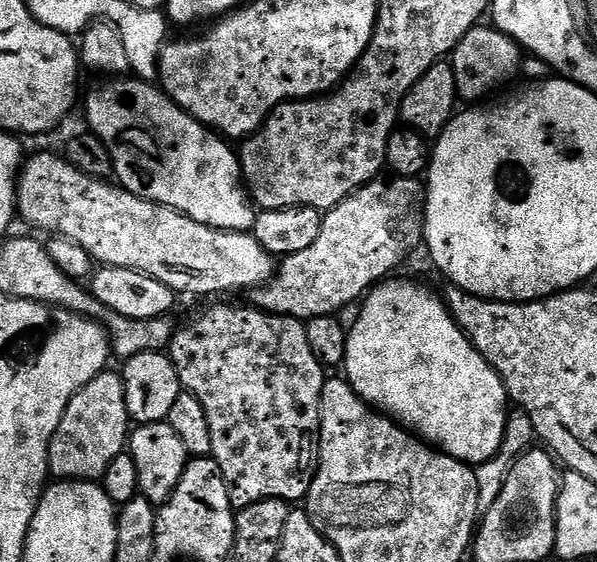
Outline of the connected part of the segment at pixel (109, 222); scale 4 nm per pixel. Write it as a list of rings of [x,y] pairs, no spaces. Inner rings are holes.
[[[42,152],[39,156],[34,156],[25,161],[20,169],[20,175],[16,180],[16,212],[19,217],[22,216],[34,228],[39,228],[42,232],[50,232],[49,234],[57,234],[68,238],[72,242],[76,242],[80,246],[84,246],[84,250],[88,250],[88,254],[94,257],[99,265],[109,266],[112,268],[131,268],[137,272],[143,272],[149,276],[154,276],[160,282],[164,282],[164,286],[191,292],[194,296],[214,296],[217,292],[238,292],[241,288],[253,290],[263,287],[269,281],[270,277],[275,275],[276,260],[270,253],[264,250],[264,246],[260,246],[260,242],[256,242],[256,238],[250,232],[225,232],[219,228],[209,228],[200,222],[196,222],[192,218],[188,218],[184,214],[180,214],[176,210],[172,210],[163,204],[157,204],[151,200],[140,198],[136,194],[132,194],[126,188],[119,186],[114,182],[107,182],[105,179],[99,179],[88,174],[84,174],[75,164],[71,164],[69,159],[63,158],[61,155],[53,156],[50,152]]]

